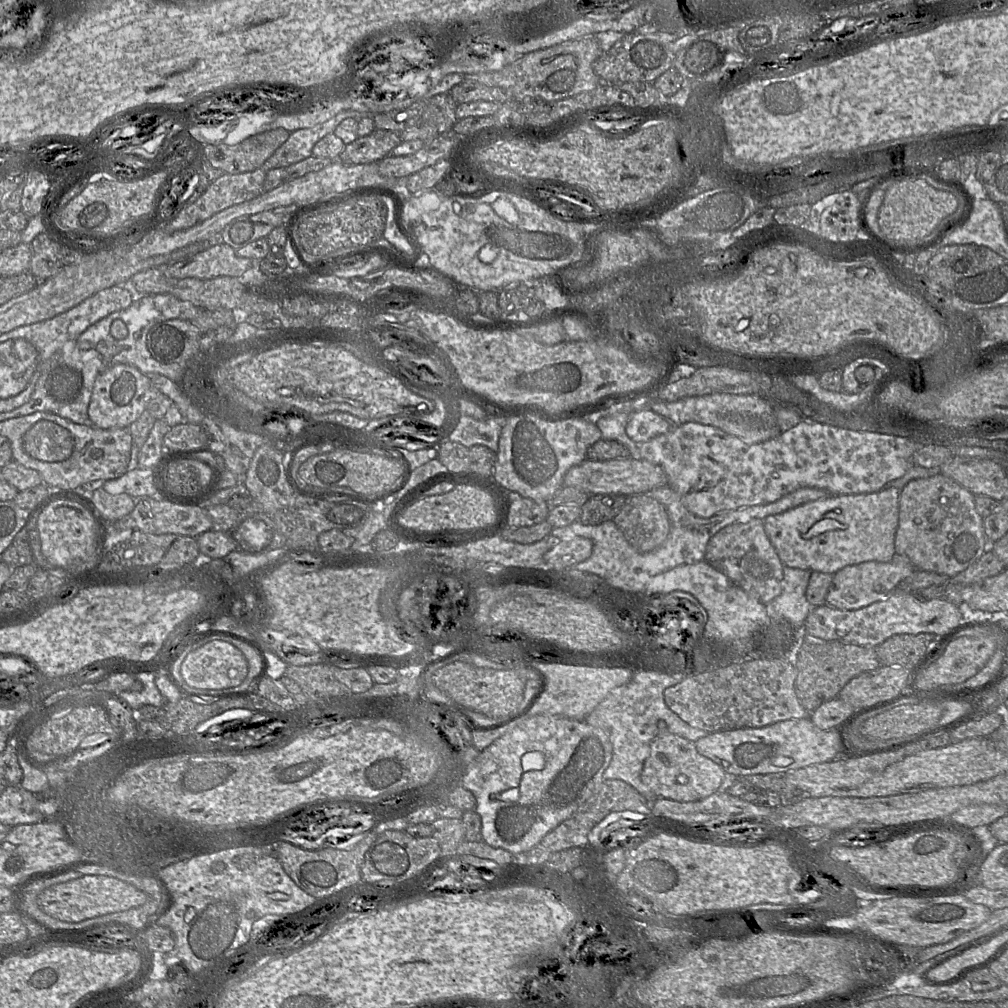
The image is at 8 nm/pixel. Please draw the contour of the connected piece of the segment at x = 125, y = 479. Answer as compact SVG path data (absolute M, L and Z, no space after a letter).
M152 468L127 471L117 479L105 481L103 489L112 495L127 494L132 498L150 497L161 500L153 483Z

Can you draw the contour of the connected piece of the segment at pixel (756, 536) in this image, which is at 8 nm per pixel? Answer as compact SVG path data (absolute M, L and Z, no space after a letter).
M762 519L736 522L719 530L709 540L704 560L765 605L782 591L784 565L765 533Z

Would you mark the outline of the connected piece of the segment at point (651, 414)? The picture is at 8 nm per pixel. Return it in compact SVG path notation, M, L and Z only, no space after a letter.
M640 408L629 414L625 431L636 443L643 443L650 439L668 433L673 425L665 417L650 408Z

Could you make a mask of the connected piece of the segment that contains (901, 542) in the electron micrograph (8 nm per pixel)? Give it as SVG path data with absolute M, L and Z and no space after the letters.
M935 473L928 478L914 479L900 491L899 521L894 539L897 555L907 557L915 569L954 577L989 550L983 518L975 509L975 495L949 477Z

